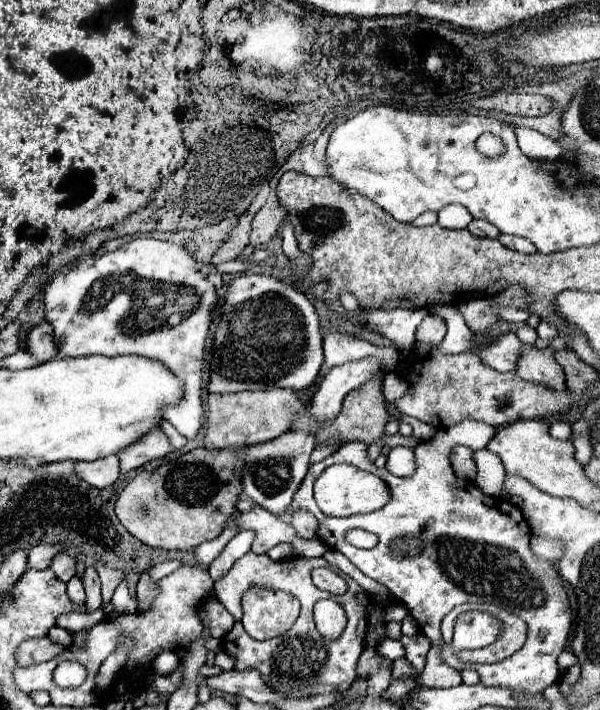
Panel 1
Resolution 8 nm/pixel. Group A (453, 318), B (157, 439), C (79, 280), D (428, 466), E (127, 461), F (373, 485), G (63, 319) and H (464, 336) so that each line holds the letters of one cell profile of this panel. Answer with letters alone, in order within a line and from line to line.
A H
B E
C G
D
F

